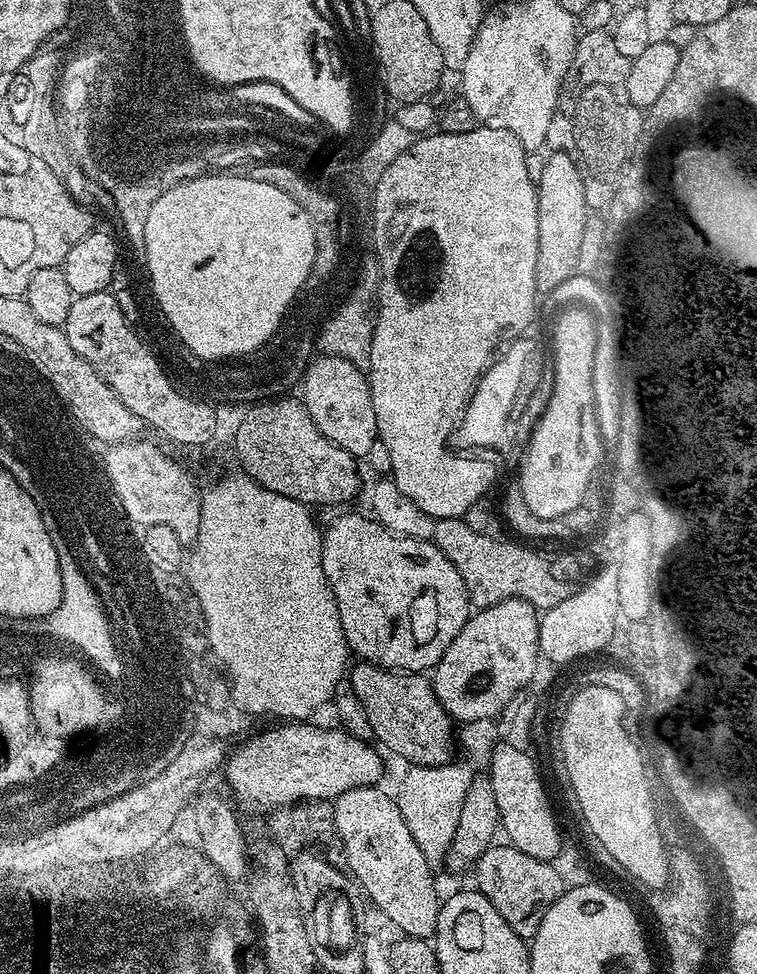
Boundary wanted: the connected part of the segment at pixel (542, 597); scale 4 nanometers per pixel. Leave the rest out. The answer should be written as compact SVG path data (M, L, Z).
M455 516L436 520L434 526L436 526L435 544L440 547L442 554L446 554L446 558L450 558L450 562L454 562L458 574L462 574L468 599L477 609L488 608L503 600L525 600L533 604L537 610L547 610L558 606L558 602L562 602L568 596L569 585L556 578L551 572L551 563L547 559L544 561L534 549L527 548L527 546L532 547L527 543L511 544L508 540L495 540L492 534L470 530L470 526L466 526L464 519Z

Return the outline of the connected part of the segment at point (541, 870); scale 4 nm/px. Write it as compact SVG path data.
M496 842L477 858L474 865L476 872L475 887L506 918L510 930L518 934L526 942L530 942L538 934L538 926L542 926L542 918L546 918L546 910L558 902L558 898L566 890L562 879L558 878L558 870L552 862L530 858L530 854L522 854L512 844Z

